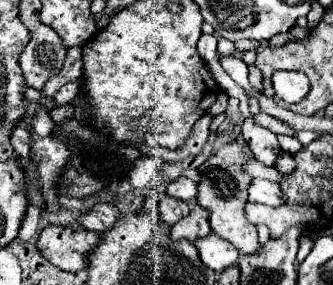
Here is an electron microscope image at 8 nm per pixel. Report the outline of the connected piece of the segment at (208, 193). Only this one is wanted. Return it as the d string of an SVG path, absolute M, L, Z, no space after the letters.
M232 141L220 147L206 163L200 165L200 183L198 183L198 203L206 211L210 211L210 227L212 233L220 239L230 241L242 255L250 255L258 249L258 231L252 223L244 219L244 205L248 199L248 185L252 177L242 171L246 153L242 151L244 141Z

